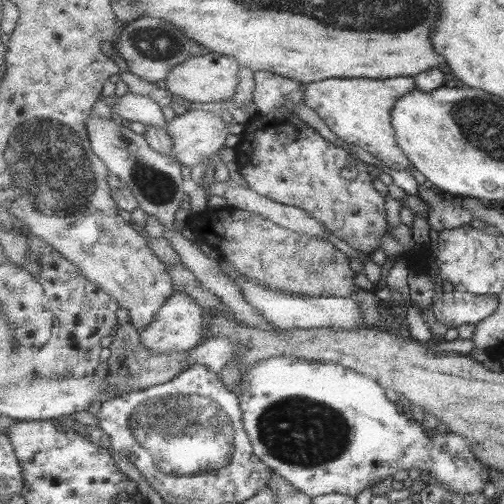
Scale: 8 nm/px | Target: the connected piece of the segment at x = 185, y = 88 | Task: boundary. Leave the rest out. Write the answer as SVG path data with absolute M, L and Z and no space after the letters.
M210 52L205 56L189 58L177 68L173 68L165 80L165 87L172 95L177 95L189 102L207 104L207 102L221 102L221 100L229 101L236 96L239 72L241 72L241 63L237 61L237 57Z

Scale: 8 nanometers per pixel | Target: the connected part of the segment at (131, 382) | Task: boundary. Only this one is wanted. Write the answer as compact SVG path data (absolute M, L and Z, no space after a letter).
M129 323L120 326L116 331L109 346L111 356L108 358L108 375L106 376L109 383L117 385L117 390L113 396L123 395L133 392L133 390L145 390L158 384L165 384L179 376L187 367L189 362L189 351L169 353L159 353L143 345L140 338L140 332L135 325Z

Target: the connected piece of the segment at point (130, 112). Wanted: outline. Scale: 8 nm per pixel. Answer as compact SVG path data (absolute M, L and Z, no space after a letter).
M128 92L114 104L109 104L111 110L130 122L140 122L144 125L169 128L169 121L165 118L161 105L150 97L140 96Z

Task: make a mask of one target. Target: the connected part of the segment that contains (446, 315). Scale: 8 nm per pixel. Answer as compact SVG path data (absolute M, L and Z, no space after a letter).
M454 289L451 292L435 294L432 300L433 306L430 309L435 320L447 328L477 325L499 308L498 295L478 295Z

